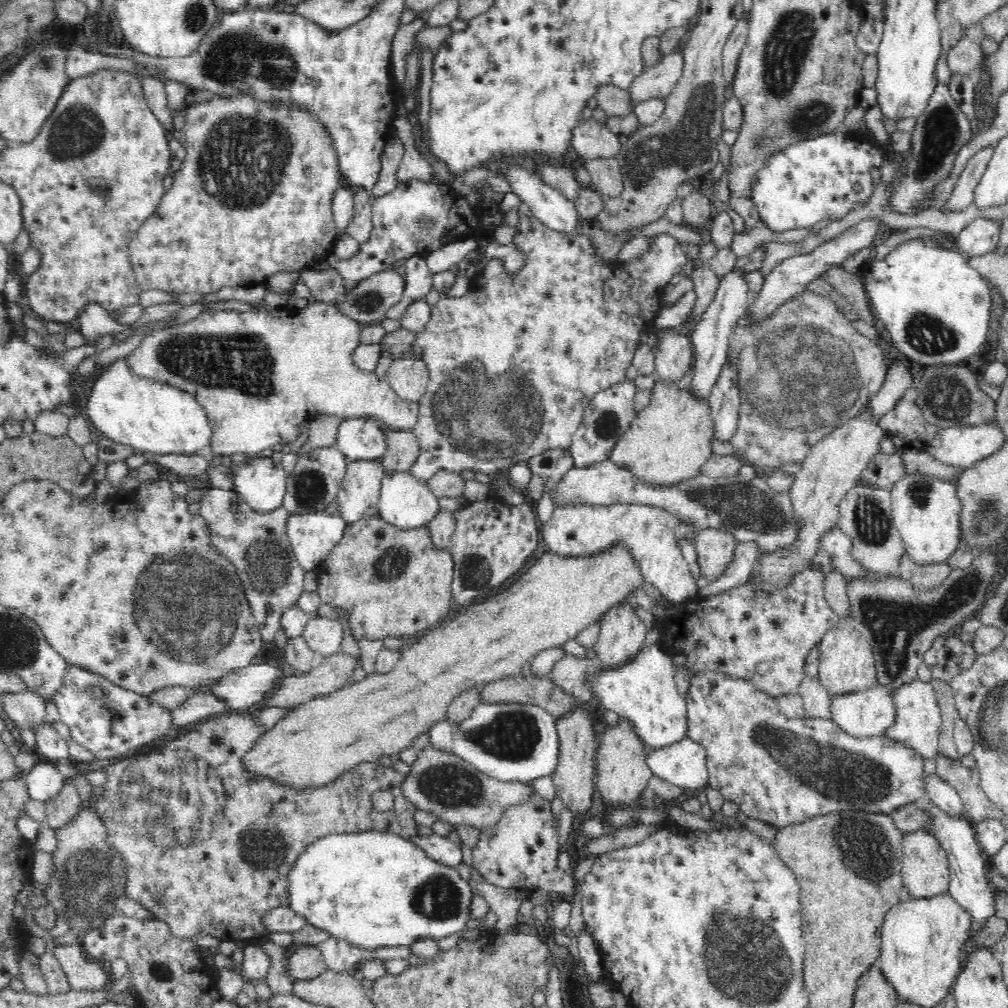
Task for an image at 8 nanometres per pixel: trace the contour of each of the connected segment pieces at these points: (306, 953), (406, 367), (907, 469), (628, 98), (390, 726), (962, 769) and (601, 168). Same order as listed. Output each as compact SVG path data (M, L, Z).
M302 943L290 952L286 970L288 977L294 980L312 979L327 972L327 963L316 945Z
M412 358L396 359L387 372L386 382L405 401L419 402L429 383L427 364Z
M906 449L899 453L904 473L910 475L918 473L930 475L943 481L953 482L961 470L954 470L940 462L934 461L930 456L914 449Z
M614 85L602 86L595 98L598 108L609 118L622 119L634 113L636 103L630 89L621 89Z
M612 541L609 545L591 552L589 555L564 556L544 551L542 556L540 555L538 558L534 558L534 560L524 568L524 572L516 578L514 583L506 588L505 592L488 597L482 604L472 604L471 607L465 612L462 612L462 614L456 615L452 620L443 621L429 632L426 632L418 642L401 652L400 658L391 671L385 674L374 672L364 677L361 681L349 682L343 689L335 690L334 692L321 695L318 698L312 698L308 702L297 705L290 714L278 721L266 734L267 736L259 742L256 749L252 750L252 752L246 756L246 765L262 775L274 777L278 779L278 781L284 781L285 783L290 783L290 785L321 785L328 779L334 780L338 773L362 761L375 761L382 755L390 756L396 754L400 752L400 750L410 747L414 738L420 733L426 732L432 723L443 720L446 707L454 698L460 696L462 692L467 689L478 688L484 683L519 673L536 654L544 650L550 650L550 648L559 648L571 638L576 638L582 630L600 620L605 612L608 612L608 610L616 606L620 606L638 587L641 588L644 582L642 565L640 565L640 561L638 561L637 554L634 553L632 547L630 547L630 543L626 543L626 541Z
M937 756L936 770L943 778L950 780L962 797L964 816L973 824L986 819L998 820L1007 824L1004 813L984 794L979 783L979 772L976 767L968 768L960 761L952 761Z
M616 158L612 160L584 160L584 165L590 173L593 190L604 197L617 197L624 190L624 177Z

